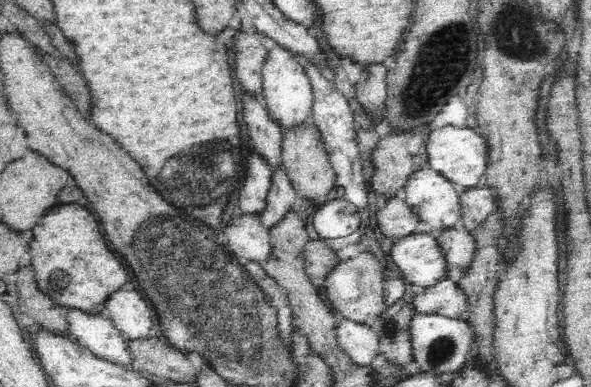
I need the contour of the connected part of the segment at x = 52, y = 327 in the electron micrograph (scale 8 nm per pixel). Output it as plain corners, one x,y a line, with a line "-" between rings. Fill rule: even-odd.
32,266
22,267
17,271
18,296
22,298
24,313
33,317
42,328
60,336
69,336
66,310
54,303
54,300
38,289
35,271

